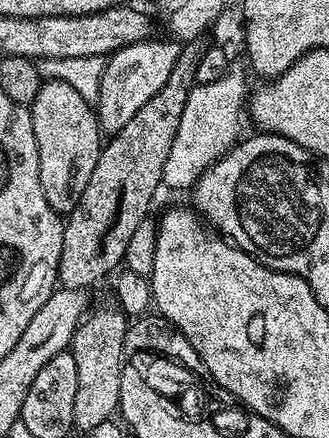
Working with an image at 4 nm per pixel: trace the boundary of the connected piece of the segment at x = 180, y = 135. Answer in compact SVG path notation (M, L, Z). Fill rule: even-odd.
M236 70L229 71L218 82L192 87L186 98L186 108L182 110L182 118L178 122L178 130L174 134L174 142L170 146L170 154L164 163L165 185L191 189L197 178L215 160L221 160L234 145L240 143L245 135L244 120L246 124L246 101L249 96L250 88L244 85L243 78Z

